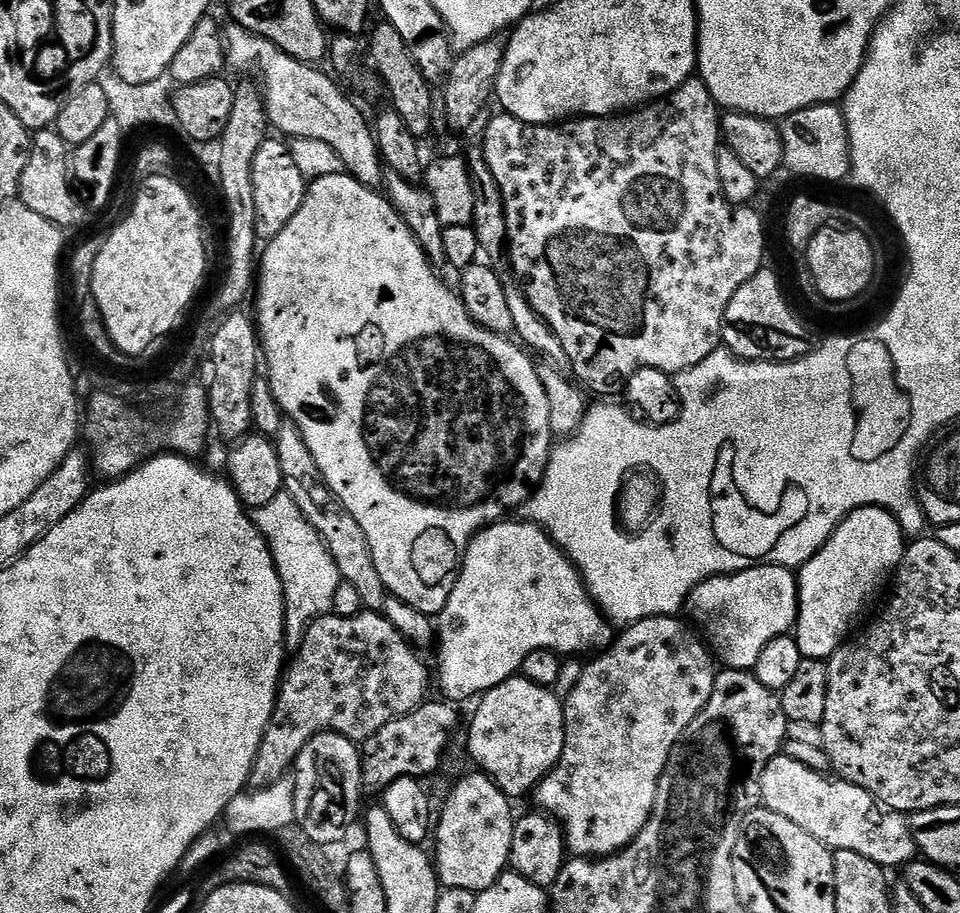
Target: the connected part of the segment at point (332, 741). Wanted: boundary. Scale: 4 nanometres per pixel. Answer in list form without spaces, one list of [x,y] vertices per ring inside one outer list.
[[[320,732],[298,754],[294,765],[295,827],[301,828],[315,844],[336,844],[348,832],[352,823],[361,815],[360,792],[362,777],[360,762],[362,752],[351,740],[337,732]]]

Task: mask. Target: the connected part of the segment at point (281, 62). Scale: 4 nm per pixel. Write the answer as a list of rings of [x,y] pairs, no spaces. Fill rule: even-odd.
[[[229,23],[223,29],[223,34],[226,64],[229,69],[237,68],[240,72],[256,72],[260,68],[260,80],[264,83],[262,95],[264,108],[268,111],[268,122],[275,131],[277,128],[281,132],[277,132],[281,137],[326,142],[326,146],[330,146],[334,154],[342,158],[344,172],[353,176],[359,184],[365,184],[367,188],[376,190],[385,183],[386,165],[380,158],[373,125],[360,113],[359,106],[326,73],[319,72],[321,70],[319,67],[303,64],[293,56],[287,56],[277,44],[270,42],[265,36],[254,35],[240,24]]]

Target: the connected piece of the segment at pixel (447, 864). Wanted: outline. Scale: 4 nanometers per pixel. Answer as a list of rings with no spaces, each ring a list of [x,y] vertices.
[[[464,776],[452,788],[434,824],[436,875],[444,888],[485,892],[509,867],[510,838],[514,834],[513,801],[490,777]]]

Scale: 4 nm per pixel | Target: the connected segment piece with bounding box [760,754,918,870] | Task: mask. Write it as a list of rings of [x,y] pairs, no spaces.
[[[781,754],[768,763],[762,774],[760,799],[763,807],[782,814],[782,818],[790,818],[794,826],[802,826],[806,834],[818,838],[827,848],[854,850],[854,854],[862,854],[862,858],[870,858],[870,862],[878,862],[886,870],[899,869],[917,859],[916,843],[905,813],[882,811],[878,801],[862,790],[862,786],[829,778],[823,772],[810,770],[810,766],[802,766],[802,762],[794,762],[789,756]]]

